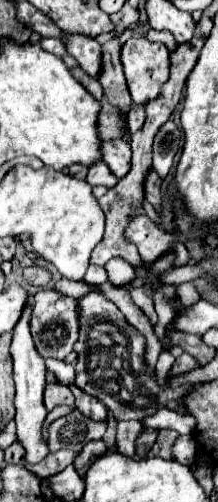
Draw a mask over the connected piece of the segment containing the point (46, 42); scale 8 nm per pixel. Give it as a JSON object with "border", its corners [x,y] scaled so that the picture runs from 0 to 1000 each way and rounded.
{"border":[[[188,76],[188,96],[252,112],[298,108],[298,88],[280,88],[280,80],[261,80],[261,76]]]}

